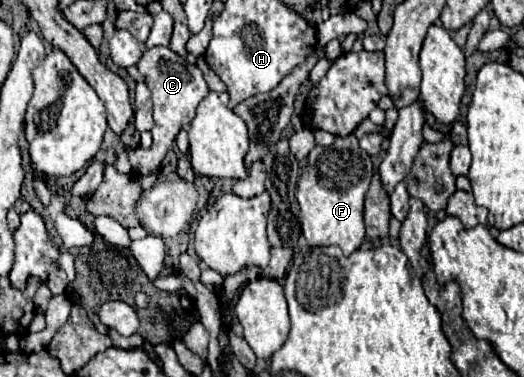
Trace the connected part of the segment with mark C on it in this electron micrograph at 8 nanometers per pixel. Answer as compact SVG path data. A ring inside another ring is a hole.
M149 48L141 60L137 62L137 68L145 76L145 84L151 90L151 100L153 100L153 118L161 120L161 130L153 130L153 146L149 150L135 150L131 154L131 166L137 174L149 176L149 174L159 174L163 158L167 150L173 146L173 140L177 132L183 128L183 124L189 124L195 118L195 110L199 102L207 96L209 86L205 88L205 78L203 72L197 66L191 66L185 58L177 56L169 48Z

